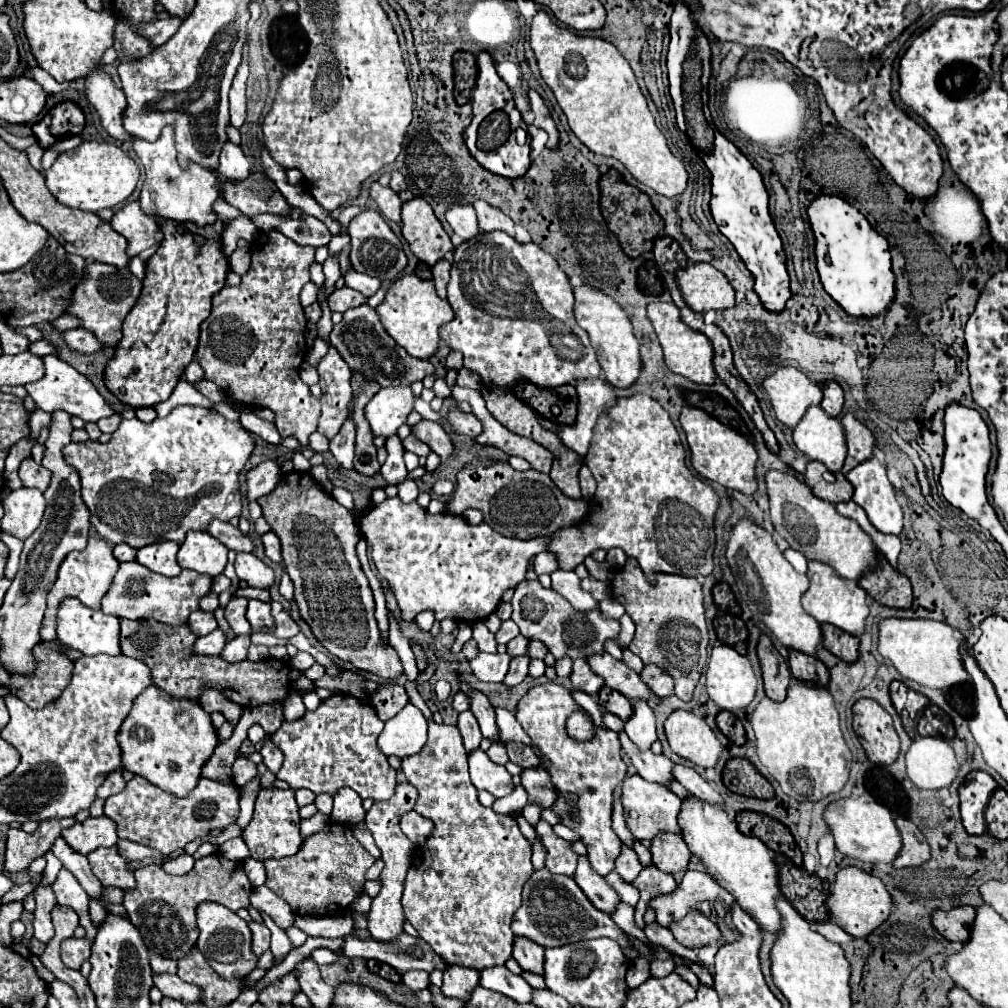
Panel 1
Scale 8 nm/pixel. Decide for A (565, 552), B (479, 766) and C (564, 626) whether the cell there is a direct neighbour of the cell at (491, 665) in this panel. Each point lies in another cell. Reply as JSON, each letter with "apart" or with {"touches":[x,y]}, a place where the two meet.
{"A":"apart","B":"apart","C":"apart"}

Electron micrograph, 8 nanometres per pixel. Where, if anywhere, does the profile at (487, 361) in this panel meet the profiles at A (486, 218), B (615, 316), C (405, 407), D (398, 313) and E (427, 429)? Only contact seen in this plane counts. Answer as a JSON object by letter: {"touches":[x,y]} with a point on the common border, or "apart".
{"A":{"touches":[499,231]},"B":{"touches":[587,333]},"C":"apart","D":{"touches":[447,322]},"E":"apart"}

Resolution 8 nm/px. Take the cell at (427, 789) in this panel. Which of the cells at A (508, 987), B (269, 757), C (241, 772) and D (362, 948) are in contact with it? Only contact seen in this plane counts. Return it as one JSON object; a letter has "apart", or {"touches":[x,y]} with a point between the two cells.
{"A":{"touches":[492,966]},"B":"apart","C":"apart","D":{"touches":[434,951]}}

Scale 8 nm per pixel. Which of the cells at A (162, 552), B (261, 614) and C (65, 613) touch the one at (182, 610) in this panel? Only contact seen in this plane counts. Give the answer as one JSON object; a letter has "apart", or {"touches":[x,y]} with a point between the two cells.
{"A":{"touches":[157,572]},"B":"apart","C":{"touches":[110,614]}}

